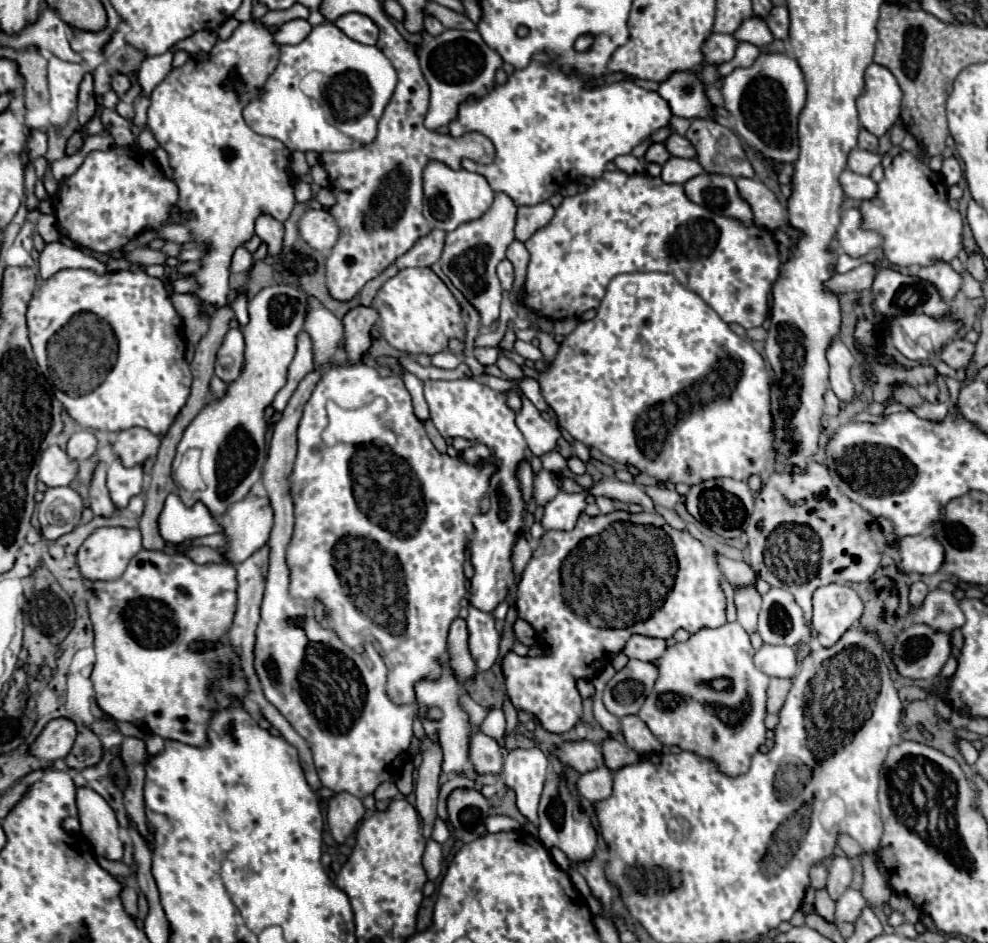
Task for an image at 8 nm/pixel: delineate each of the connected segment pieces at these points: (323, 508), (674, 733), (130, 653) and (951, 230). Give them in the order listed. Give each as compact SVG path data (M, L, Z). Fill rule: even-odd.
M363 364L333 366L333 368L329 368L327 372L321 374L321 380L317 382L311 398L307 400L307 404L303 408L303 416L299 420L297 440L299 440L297 442L299 450L297 450L293 474L289 476L289 480L291 480L291 496L293 496L293 504L295 504L295 532L293 532L291 544L287 548L287 562L291 566L291 586L289 586L289 590L295 596L321 600L325 604L325 608L331 612L333 630L353 650L363 652L363 644L371 642L375 646L375 650L379 652L379 656L383 658L383 662L387 664L387 668L389 668L389 676L387 676L387 694L389 694L389 698L395 704L413 704L415 702L415 692L413 692L415 682L419 682L421 678L437 678L439 676L439 658L447 652L449 624L457 618L459 602L461 602L461 598L467 592L465 590L463 564L465 564L465 546L469 544L469 538L473 534L471 518L475 514L485 512L489 508L487 480L495 472L495 466L477 468L477 466L465 464L461 458L449 458L447 454L439 454L435 450L435 446L431 444L423 424L413 414L411 396L405 390L403 380L397 378L397 376L383 378L383 376L379 376L379 372L375 368L369 368L369 366L363 366ZM383 398L389 402L389 420L385 420L385 422L397 436L395 448L377 448L375 444L365 444L365 442L385 440L387 436L393 436L393 432L387 430L383 426L383 422L379 420L379 414L385 410ZM357 474L369 474L369 492L363 492L363 486L359 486L361 476L357 476Z
M727 622L719 628L703 628L691 634L687 642L677 642L675 646L669 646L661 656L657 664L659 678L637 716L665 746L679 746L681 750L711 758L721 766L725 774L745 774L749 770L753 754L765 742L765 694L771 680L767 674L755 668L753 656L755 648L751 646L749 634L737 622Z
M141 550L137 552L125 574L119 580L113 582L87 582L87 590L91 590L91 596L87 600L89 606L89 616L93 622L93 632L95 632L95 654L97 654L97 662L93 666L93 674L91 680L95 684L95 698L99 708L113 720L117 722L131 722L139 728L143 728L149 734L157 734L165 740L177 740L183 744L191 744L191 746L207 746L207 726L213 718L215 712L219 710L227 710L231 706L243 706L243 698L249 690L249 682L243 674L243 668L239 666L239 656L235 654L233 646L227 642L229 630L231 630L231 622L235 616L235 606L237 606L237 578L235 578L235 568L233 566L225 566L225 564L195 564L191 558L187 558L185 554L165 554L159 550Z
M901 152L899 156L893 158L891 166L885 168L885 176L883 180L879 182L879 192L873 200L865 200L861 204L861 214L863 214L863 226L869 228L869 230L875 230L879 234L883 234L885 242L883 242L883 252L885 252L885 258L893 264L893 266L931 266L935 262L951 262L953 258L957 258L957 254L963 250L963 218L959 214L959 210L953 210L949 206L949 200L947 200L947 186L943 182L943 176L939 172L933 172L927 164L923 164L913 152Z

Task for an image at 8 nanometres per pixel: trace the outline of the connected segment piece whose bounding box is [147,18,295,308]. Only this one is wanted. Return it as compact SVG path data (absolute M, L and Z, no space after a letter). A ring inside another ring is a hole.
M249 18L241 22L231 38L219 40L209 54L189 56L189 60L173 68L163 82L155 86L151 92L149 108L147 108L147 126L153 132L155 140L165 148L173 166L173 182L179 188L177 206L195 214L193 220L187 222L195 242L203 246L203 268L195 274L199 282L197 298L199 302L213 302L213 306L225 306L225 298L229 292L229 264L233 250L241 246L245 240L253 236L255 218L261 212L271 214L277 220L287 220L293 206L293 178L289 170L291 152L283 142L259 136L251 130L251 126L243 120L243 108L263 94L263 86L267 78L273 74L279 64L279 44L273 38L273 30L263 26L259 20Z

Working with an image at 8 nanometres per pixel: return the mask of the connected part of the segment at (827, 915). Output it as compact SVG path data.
M825 890L815 892L815 912L819 916L823 916L831 924L837 922L837 918L835 918L835 902L829 898L829 894Z

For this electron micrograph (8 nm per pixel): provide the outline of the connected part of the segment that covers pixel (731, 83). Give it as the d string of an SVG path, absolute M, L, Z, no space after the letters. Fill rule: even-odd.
M771 52L759 54L753 66L737 68L723 78L725 108L735 120L735 130L743 142L777 162L795 162L799 154L797 144L797 118L805 106L805 82L803 72L793 56Z

